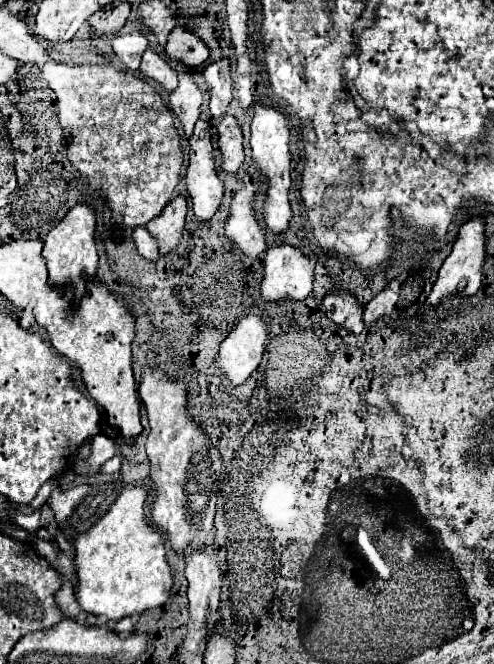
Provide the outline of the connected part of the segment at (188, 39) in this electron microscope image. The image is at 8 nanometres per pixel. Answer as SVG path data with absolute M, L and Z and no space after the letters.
M177 26L171 32L165 52L169 58L175 58L189 68L201 66L209 58L209 48L205 46L205 42L195 32L183 26Z

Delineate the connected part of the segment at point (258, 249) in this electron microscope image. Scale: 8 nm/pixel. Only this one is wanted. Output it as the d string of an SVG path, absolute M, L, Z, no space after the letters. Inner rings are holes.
M255 182L243 186L231 204L231 214L225 224L225 234L235 246L249 258L257 258L267 250L265 230L259 226L259 220L253 210L253 198L259 194L261 188Z

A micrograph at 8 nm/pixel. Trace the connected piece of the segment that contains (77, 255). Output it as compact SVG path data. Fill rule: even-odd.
M79 202L75 204L67 216L47 234L47 244L43 248L43 256L47 260L47 270L49 270L49 284L63 288L71 286L75 290L75 298L87 294L87 278L95 278L97 272L97 248L95 248L95 208ZM87 274L87 278L83 276Z

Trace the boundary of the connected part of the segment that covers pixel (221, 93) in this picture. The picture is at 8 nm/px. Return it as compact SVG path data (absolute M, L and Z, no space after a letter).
M217 60L209 66L205 66L203 76L209 84L209 94L211 94L211 102L209 102L209 110L215 118L223 116L229 102L233 100L233 80L231 80L231 68L229 68L229 60Z

